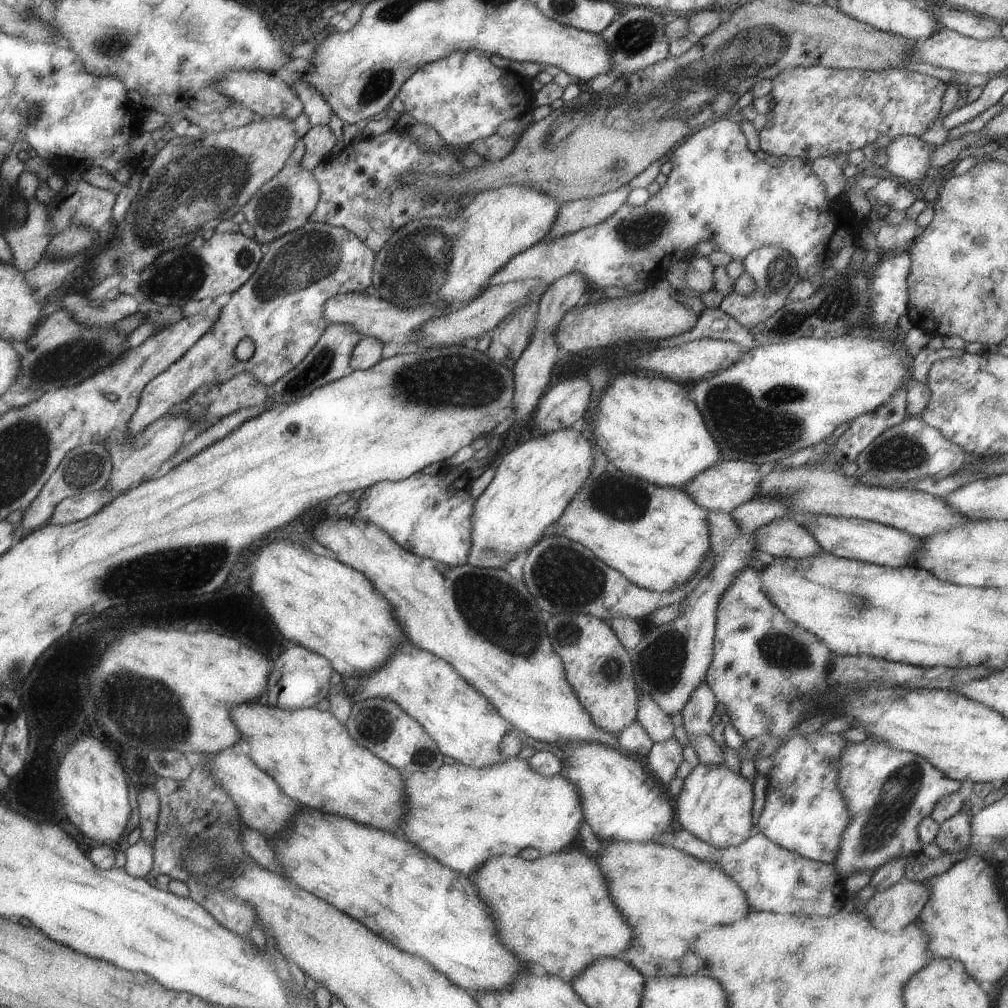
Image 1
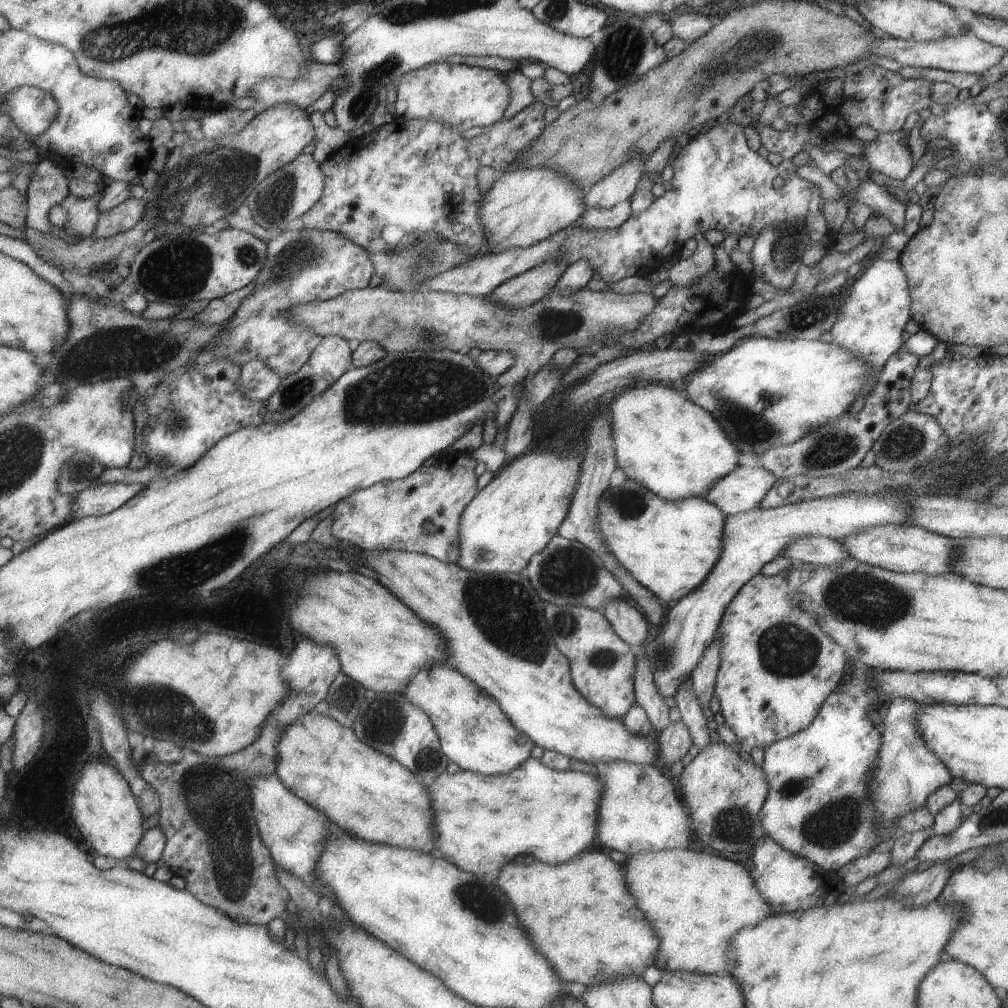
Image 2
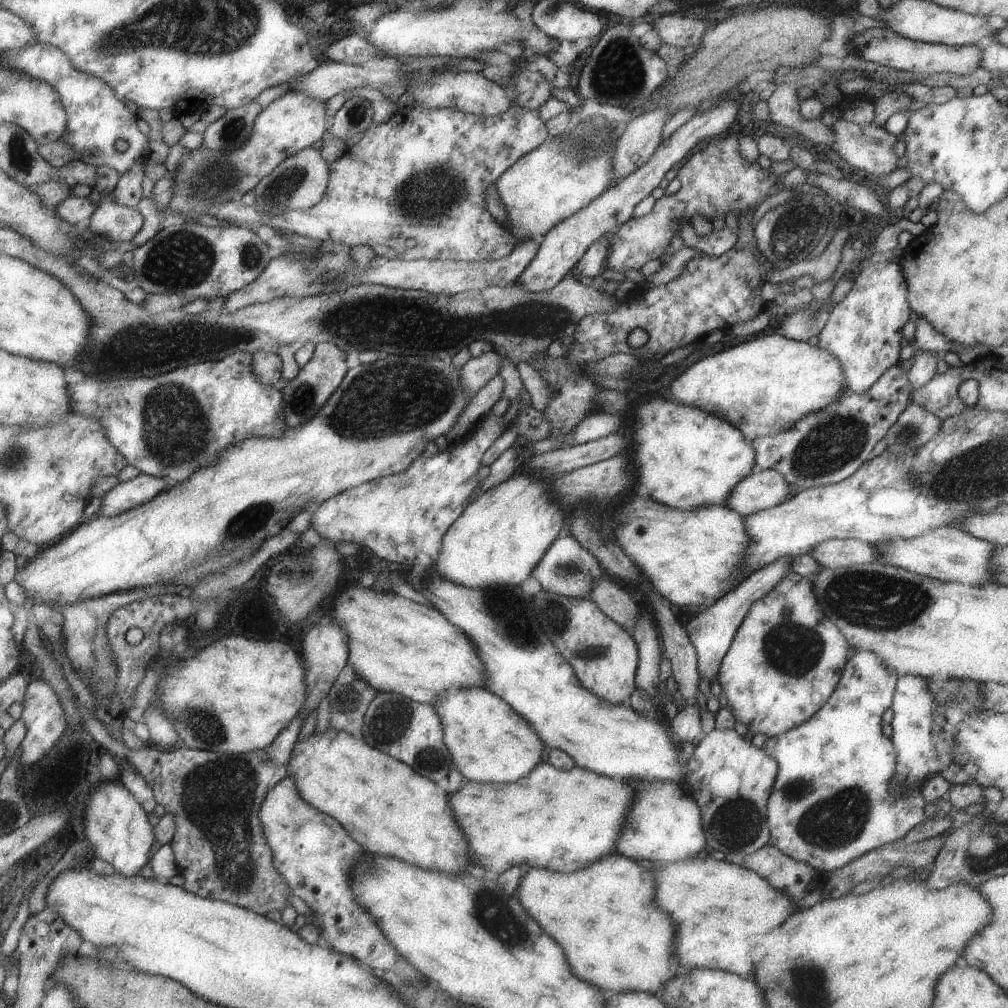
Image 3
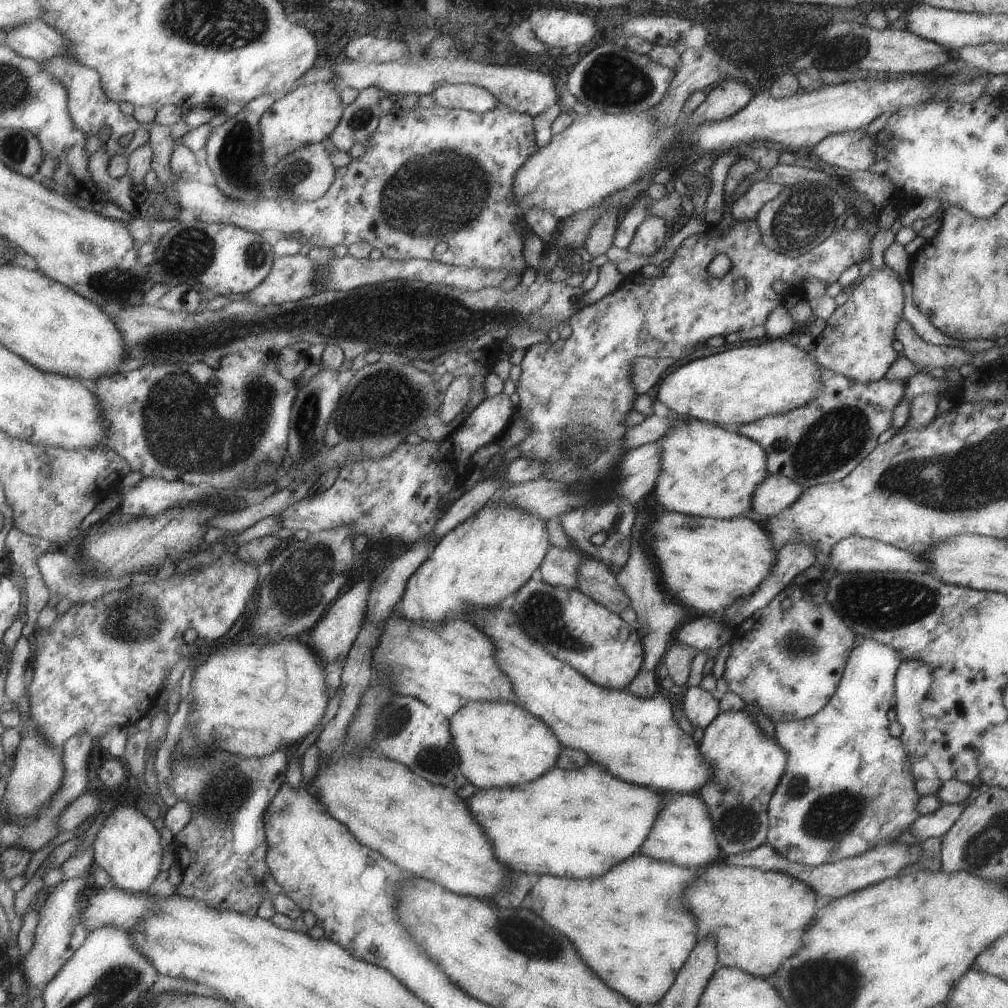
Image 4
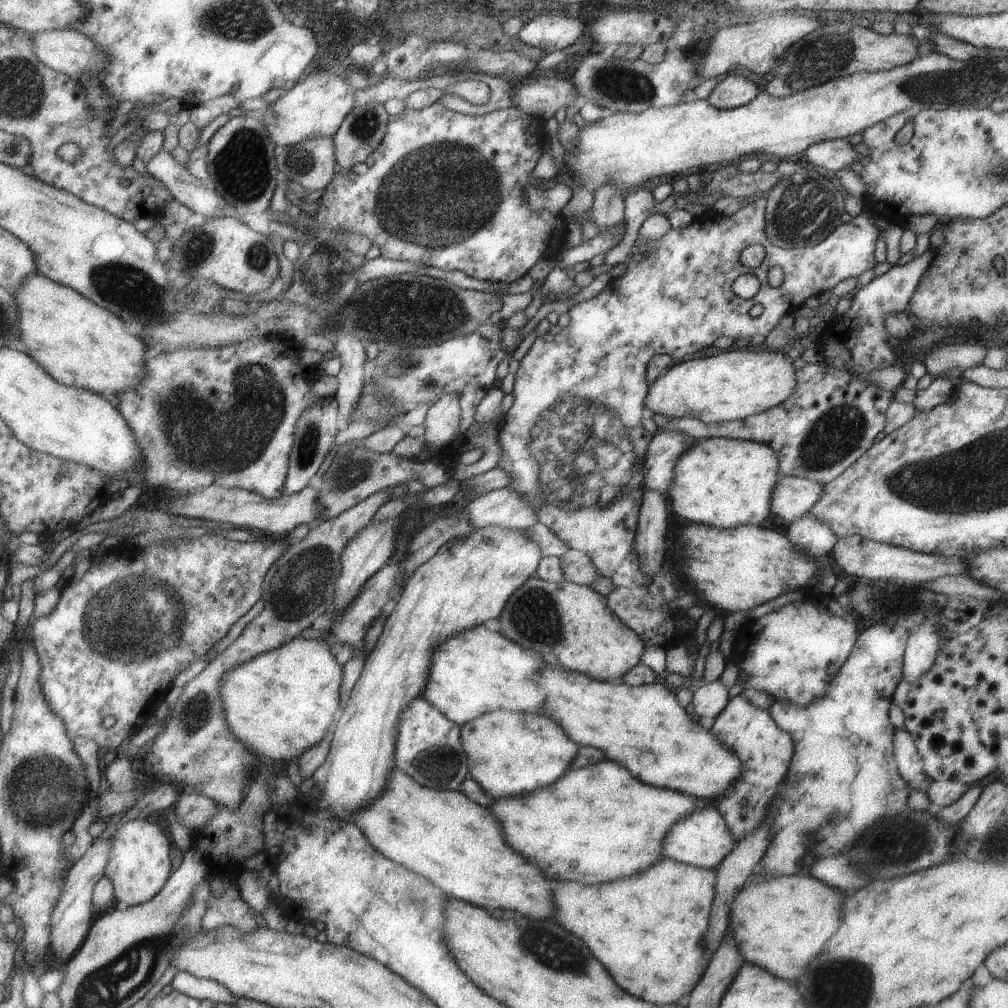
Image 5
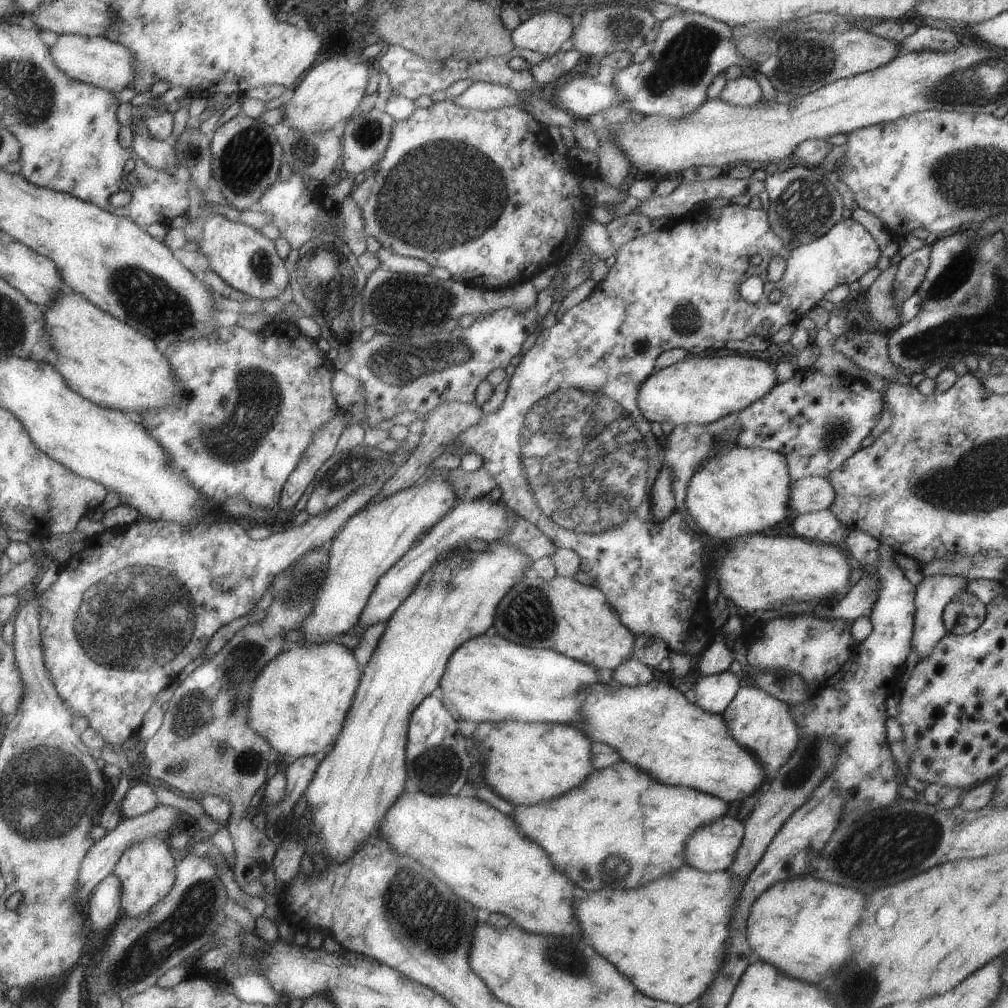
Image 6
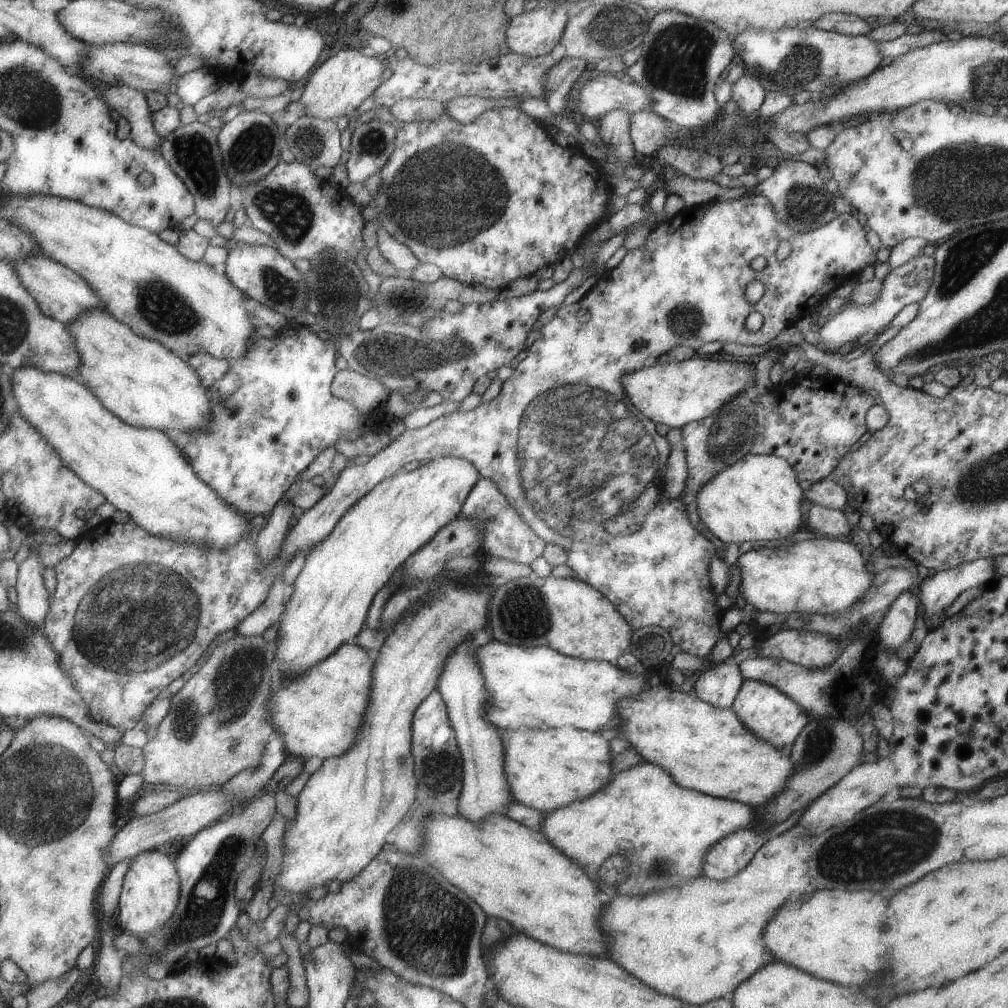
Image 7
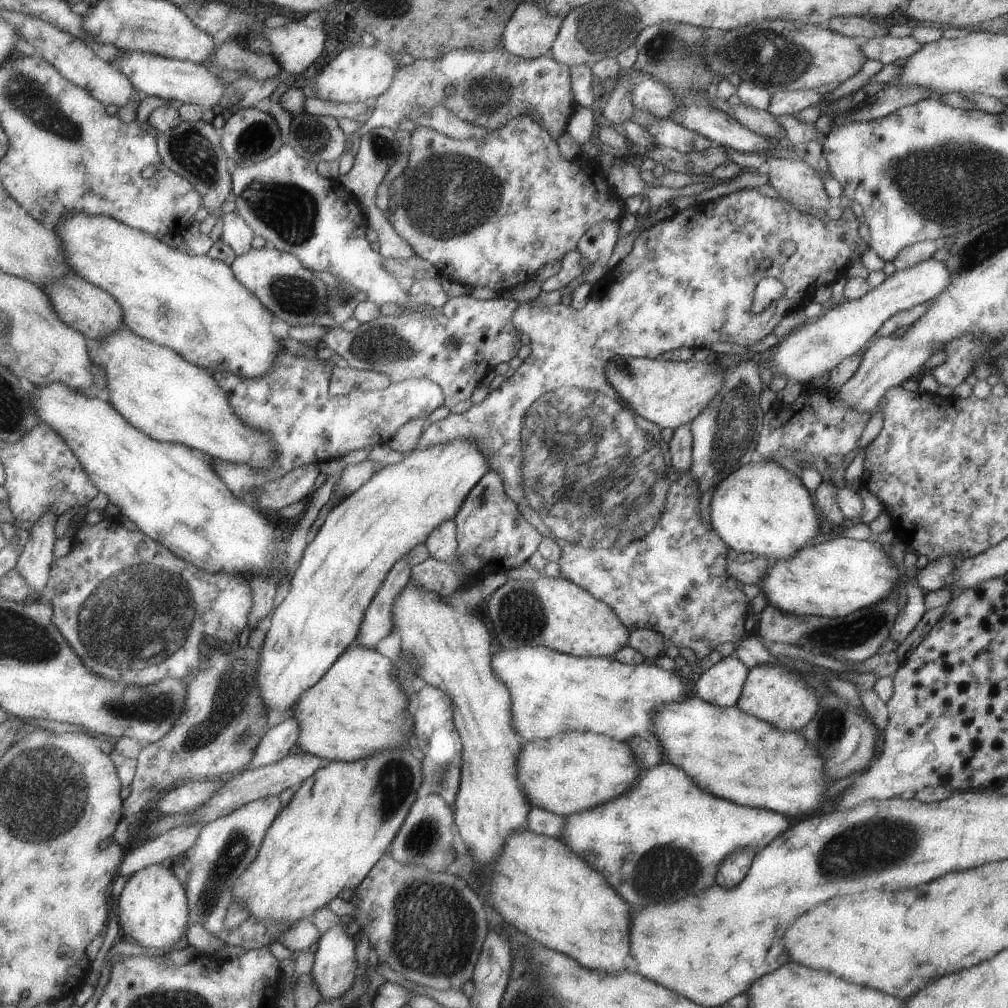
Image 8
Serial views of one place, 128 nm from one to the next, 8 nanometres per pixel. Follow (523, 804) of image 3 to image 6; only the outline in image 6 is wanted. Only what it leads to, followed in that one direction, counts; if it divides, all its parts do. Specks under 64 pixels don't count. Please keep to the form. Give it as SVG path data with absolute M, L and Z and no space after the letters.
M615 762L609 768L595 770L591 778L587 778L582 785L575 786L575 790L568 790L561 798L555 797L551 802L536 805L515 807L512 814L519 830L547 850L554 865L568 875L581 889L594 891L603 888L603 862L609 856L617 856L627 862L629 872L619 877L621 888L637 888L643 886L653 878L675 870L684 865L684 842L694 830L722 817L727 812L724 800L687 787L669 786L654 779L654 776L642 770L633 768L627 762Z

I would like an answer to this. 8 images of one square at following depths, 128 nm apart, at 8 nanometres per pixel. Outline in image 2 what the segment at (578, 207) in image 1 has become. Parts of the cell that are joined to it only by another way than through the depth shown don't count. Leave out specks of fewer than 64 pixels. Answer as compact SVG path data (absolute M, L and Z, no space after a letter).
M642 157L629 159L587 189L582 198L585 211L611 208L615 203L627 200L641 183L643 162Z

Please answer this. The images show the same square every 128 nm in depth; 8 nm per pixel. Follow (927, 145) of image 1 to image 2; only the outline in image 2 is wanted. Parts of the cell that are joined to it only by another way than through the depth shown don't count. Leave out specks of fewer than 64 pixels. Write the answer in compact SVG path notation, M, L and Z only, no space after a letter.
M901 131L879 133L873 141L863 142L863 158L875 169L885 176L904 180L911 172L913 158L907 146L907 137Z

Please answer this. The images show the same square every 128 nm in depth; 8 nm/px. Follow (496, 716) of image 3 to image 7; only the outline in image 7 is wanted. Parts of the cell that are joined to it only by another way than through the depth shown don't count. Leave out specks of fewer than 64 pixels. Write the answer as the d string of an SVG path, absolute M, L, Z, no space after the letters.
M523 727L501 730L502 741L506 746L506 777L515 801L532 809L548 813L571 804L573 800L582 801L599 789L605 788L613 778L613 768L609 764L610 746L603 733L579 730L573 727L541 728Z

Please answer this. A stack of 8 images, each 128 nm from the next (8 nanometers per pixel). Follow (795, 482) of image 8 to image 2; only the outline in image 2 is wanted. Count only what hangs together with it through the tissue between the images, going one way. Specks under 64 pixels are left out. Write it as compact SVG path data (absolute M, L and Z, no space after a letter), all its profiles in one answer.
M644 383L642 386L625 388L609 402L611 411L610 435L614 442L616 466L623 470L627 479L639 482L660 499L676 501L704 493L713 481L733 470L737 464L737 452L722 431L718 422L703 408L693 404L684 392L667 385Z

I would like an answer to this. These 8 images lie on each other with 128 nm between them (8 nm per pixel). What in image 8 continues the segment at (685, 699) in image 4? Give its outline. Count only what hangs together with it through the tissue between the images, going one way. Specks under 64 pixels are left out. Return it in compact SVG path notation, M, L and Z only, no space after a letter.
M722 657L700 673L695 692L702 701L720 707L735 706L742 691L748 668L735 657Z

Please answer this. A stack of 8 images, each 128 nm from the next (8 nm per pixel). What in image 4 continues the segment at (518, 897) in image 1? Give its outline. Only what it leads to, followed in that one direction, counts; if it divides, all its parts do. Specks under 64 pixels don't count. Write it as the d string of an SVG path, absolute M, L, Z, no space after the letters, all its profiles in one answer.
M643 855L618 862L611 874L599 878L559 878L559 876L537 876L533 880L528 896L533 898L533 910L547 918L551 926L567 934L579 946L579 954L587 958L587 964L625 998L631 998L635 1006L657 1004L670 989L678 970L683 966L696 943L697 923L694 916L682 905L682 892L696 879L697 871L671 863L658 861Z

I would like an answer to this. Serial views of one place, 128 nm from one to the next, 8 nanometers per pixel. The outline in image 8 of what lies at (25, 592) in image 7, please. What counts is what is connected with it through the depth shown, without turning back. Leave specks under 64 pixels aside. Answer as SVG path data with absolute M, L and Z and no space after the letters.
M47 511L29 530L29 539L19 557L16 569L32 588L35 601L43 600L42 595L49 584L52 566L58 554L54 551L57 542L55 526L57 514Z

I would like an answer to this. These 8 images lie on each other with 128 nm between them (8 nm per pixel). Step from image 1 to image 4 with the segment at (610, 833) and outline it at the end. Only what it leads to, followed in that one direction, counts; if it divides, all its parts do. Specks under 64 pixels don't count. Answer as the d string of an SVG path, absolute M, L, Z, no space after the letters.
M661 793L662 805L656 814L653 828L641 844L639 855L697 870L717 861L721 854L716 843L713 825L704 802L697 794Z

